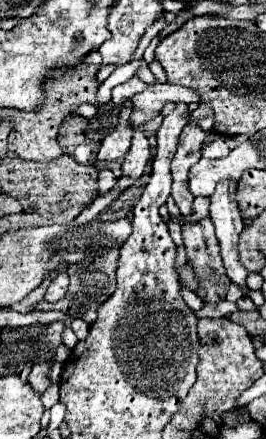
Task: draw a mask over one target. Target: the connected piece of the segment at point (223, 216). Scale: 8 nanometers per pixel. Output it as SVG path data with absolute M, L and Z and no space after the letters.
M222 181L216 191L212 193L212 205L210 205L210 219L216 227L216 237L222 247L222 259L228 277L238 283L246 285L246 269L238 261L238 237L244 229L240 207L236 207L236 181Z

